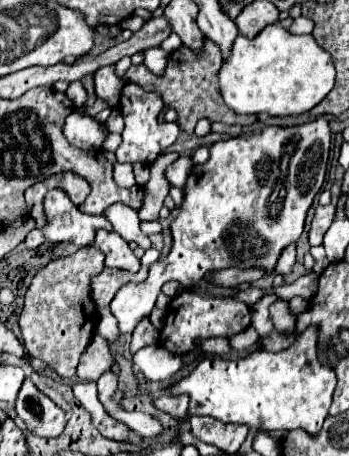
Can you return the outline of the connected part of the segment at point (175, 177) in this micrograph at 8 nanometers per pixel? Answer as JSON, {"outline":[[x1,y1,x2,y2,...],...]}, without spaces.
{"outline":[[181,155,173,165,169,165,169,167,167,167,165,177,169,179,169,183,171,183,171,185,175,185,175,187,183,189,185,179,187,179,187,175,189,175,189,169,191,169,191,167,193,167,193,159,191,159,191,157,187,157,187,155]]}

